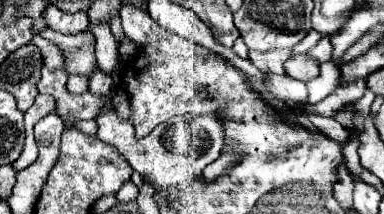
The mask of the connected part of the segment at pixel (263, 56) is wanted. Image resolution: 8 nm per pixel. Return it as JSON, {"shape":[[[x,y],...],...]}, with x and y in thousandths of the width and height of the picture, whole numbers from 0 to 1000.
{"shape":[[[654,234],[648,243],[648,280],[659,290],[659,308],[669,308],[680,336],[711,336],[711,346],[737,346],[737,290],[758,262],[758,234],[711,234],[711,243],[669,243]]]}

